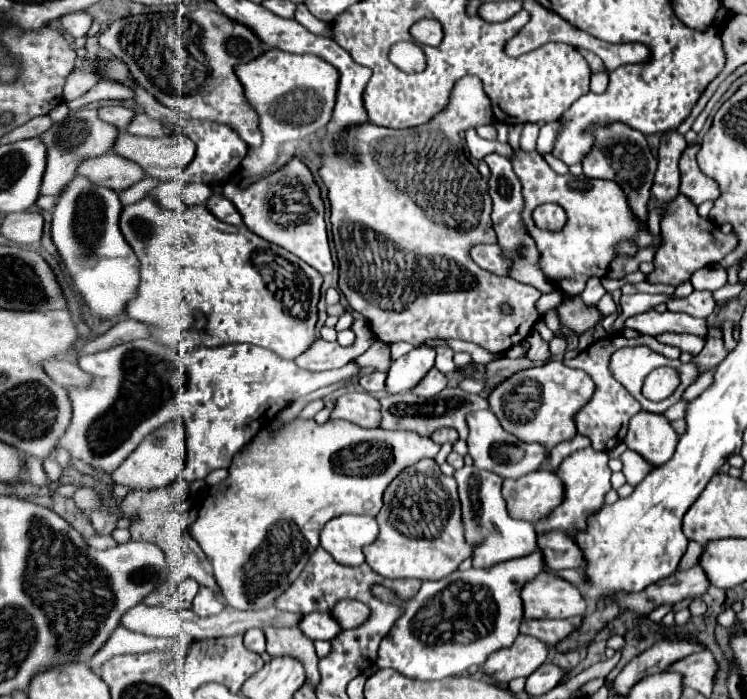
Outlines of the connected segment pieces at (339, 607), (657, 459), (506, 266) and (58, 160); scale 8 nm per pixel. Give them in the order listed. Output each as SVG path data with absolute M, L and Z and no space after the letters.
M340 600L332 612L334 620L338 620L338 624L342 624L342 630L346 628L356 628L360 626L366 618L368 618L368 608L356 600Z
M642 410L630 418L624 444L638 452L648 464L662 466L662 462L672 458L678 444L678 434L662 414Z
M478 244L470 250L470 256L480 268L496 276L510 276L510 258L504 256L500 244Z
M76 110L74 114L66 116L60 124L54 122L44 134L40 134L40 140L44 140L46 148L48 148L48 164L46 164L46 172L42 178L42 186L40 186L40 194L46 196L60 196L66 188L66 184L70 184L70 180L74 180L74 172L78 168L78 164L86 158L94 158L94 156L102 156L106 152L112 150L112 144L116 140L118 130L112 124L106 124L98 118L96 110Z

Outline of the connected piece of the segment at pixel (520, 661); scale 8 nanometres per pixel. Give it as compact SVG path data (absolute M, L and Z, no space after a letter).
M520 634L510 648L502 648L488 656L484 672L498 682L510 682L518 676L530 676L540 664L546 662L548 646L534 636Z

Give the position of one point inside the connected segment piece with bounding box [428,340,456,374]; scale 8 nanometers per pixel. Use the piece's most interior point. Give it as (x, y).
(444, 362)

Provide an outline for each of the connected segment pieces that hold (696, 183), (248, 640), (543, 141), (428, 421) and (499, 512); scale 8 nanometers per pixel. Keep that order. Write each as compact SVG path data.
M698 144L688 146L680 158L680 174L682 174L680 192L690 196L690 200L694 200L694 204L700 206L706 200L714 202L720 196L720 190L718 190L718 184L708 176L704 176L702 170L698 168L698 162L696 162L698 148L700 148Z
M250 628L246 634L244 634L244 644L248 650L256 652L256 654L262 654L266 650L266 636L262 630L258 628Z
M561 120L547 123L540 128L539 136L537 139L536 150L545 155L551 153L562 128Z
M444 388L434 398L418 398L412 392L386 396L380 400L382 404L382 428L386 430L414 430L422 436L430 436L434 430L448 426L456 428L460 434L460 440L466 440L468 428L466 428L466 416L474 410L488 410L488 400L478 394L468 394L462 388Z
M464 466L454 474L458 482L458 496L462 504L462 528L466 542L474 546L472 566L488 568L498 562L528 556L536 550L536 534L530 522L514 520L506 512L506 502L500 494L502 478L494 472L478 470L476 466Z

